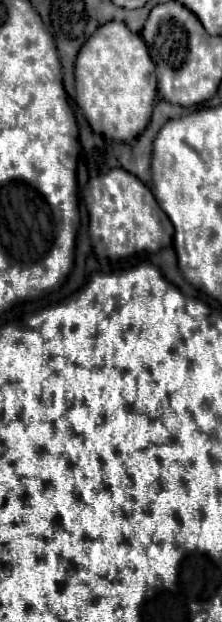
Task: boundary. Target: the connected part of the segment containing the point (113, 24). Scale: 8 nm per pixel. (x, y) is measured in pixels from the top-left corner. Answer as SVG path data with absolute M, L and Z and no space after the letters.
M109 21L101 25L81 47L77 61L75 61L75 89L77 89L77 105L79 111L85 115L89 125L95 133L107 137L113 141L133 141L143 129L147 127L153 111L153 103L156 102L157 79L155 79L155 67L149 59L145 41L141 35L129 31L129 27L123 21Z

